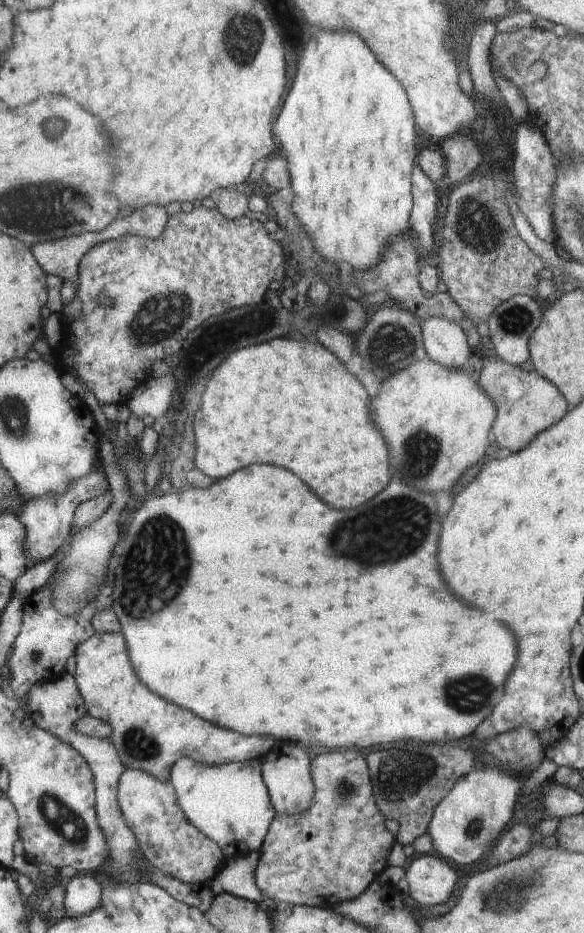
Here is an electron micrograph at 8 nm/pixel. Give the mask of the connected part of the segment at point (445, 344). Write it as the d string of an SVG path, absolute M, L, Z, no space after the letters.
M432 317L420 321L420 326L427 360L449 369L467 367L473 348L469 346L458 322Z

